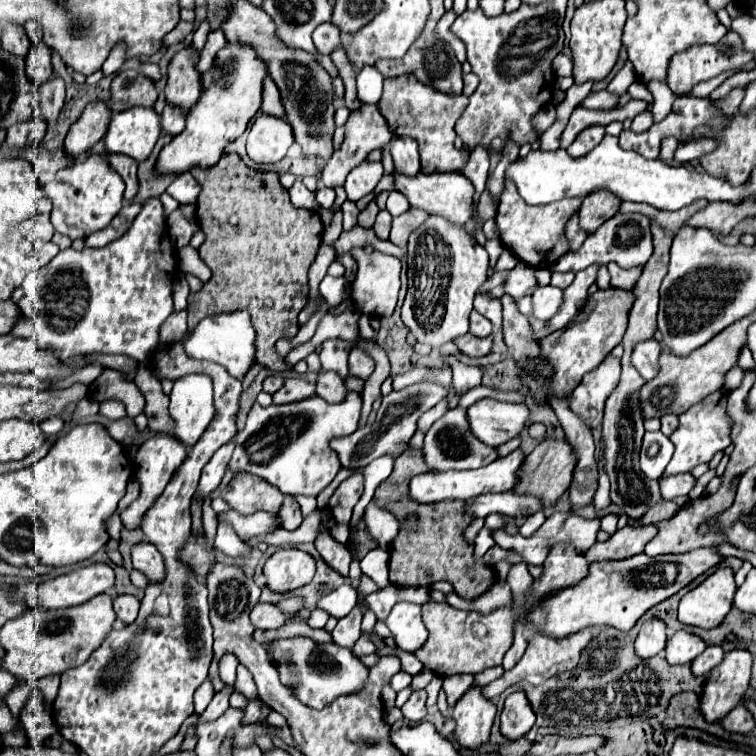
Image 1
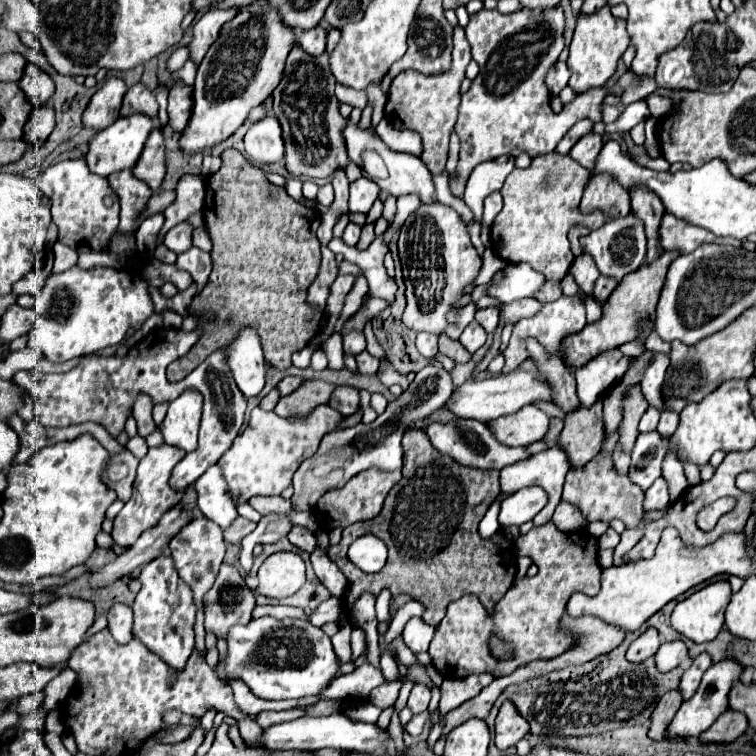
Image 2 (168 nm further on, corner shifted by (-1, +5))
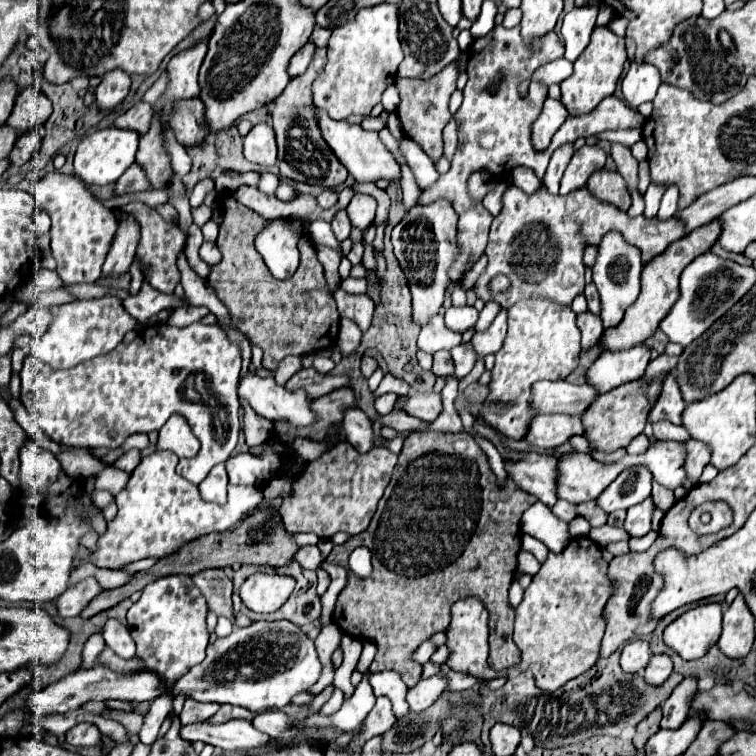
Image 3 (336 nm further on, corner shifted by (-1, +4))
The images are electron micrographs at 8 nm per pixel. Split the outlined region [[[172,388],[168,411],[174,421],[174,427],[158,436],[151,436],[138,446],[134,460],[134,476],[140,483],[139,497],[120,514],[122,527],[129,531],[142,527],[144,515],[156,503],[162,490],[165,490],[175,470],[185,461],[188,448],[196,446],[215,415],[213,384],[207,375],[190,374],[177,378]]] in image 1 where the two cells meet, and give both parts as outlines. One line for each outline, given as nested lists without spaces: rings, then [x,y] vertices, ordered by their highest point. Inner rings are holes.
[[[205,374],[186,375],[177,378],[172,388],[168,411],[169,416],[174,421],[174,427],[172,427],[172,430],[164,432],[163,435],[171,436],[174,440],[183,444],[185,448],[194,447],[215,415],[214,391],[211,378]]]
[[[163,433],[158,434],[158,436],[151,436],[145,443],[138,446],[134,460],[134,476],[140,483],[140,493],[139,497],[125,511],[121,511],[120,519],[123,528],[133,531],[142,527],[144,515],[156,503],[158,497],[162,494],[162,490],[165,490],[170,479],[172,479],[175,470],[185,461],[187,453],[188,448],[185,448],[183,444],[180,444],[171,436],[164,436]]]

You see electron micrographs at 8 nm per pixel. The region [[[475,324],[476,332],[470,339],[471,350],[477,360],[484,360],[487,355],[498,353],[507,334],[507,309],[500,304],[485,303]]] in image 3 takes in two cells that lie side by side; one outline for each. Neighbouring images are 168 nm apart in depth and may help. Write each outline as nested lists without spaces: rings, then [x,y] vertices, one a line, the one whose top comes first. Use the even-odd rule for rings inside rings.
[[[491,301],[491,303],[485,303],[484,309],[480,312],[478,317],[478,321],[475,324],[476,332],[487,331],[492,322],[494,322],[495,317],[497,317],[498,313],[500,313],[501,307],[500,304],[495,304],[495,301]]]
[[[501,308],[494,322],[487,331],[475,332],[470,339],[471,350],[477,360],[484,360],[487,355],[498,353],[507,334],[507,309]]]

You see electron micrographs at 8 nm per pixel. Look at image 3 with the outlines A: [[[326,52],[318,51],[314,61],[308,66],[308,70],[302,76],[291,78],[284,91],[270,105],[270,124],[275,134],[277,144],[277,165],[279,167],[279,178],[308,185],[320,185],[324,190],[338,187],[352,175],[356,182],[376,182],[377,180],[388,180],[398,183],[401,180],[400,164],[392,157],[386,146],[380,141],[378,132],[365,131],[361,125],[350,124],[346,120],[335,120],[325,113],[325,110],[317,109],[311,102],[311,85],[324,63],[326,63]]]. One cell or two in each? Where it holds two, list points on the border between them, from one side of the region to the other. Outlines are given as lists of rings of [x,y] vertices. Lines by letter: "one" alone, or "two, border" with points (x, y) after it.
A: two, border (316, 108), (313, 116), (321, 138), (349, 174)

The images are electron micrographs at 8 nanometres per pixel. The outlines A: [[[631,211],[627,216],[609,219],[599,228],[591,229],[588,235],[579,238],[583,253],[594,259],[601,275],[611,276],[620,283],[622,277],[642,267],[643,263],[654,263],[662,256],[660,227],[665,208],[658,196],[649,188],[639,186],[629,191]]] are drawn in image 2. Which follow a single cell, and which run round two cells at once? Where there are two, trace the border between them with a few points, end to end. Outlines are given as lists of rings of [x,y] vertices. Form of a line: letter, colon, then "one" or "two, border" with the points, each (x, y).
A: two, border (631, 211), (644, 224), (646, 237), (645, 262)

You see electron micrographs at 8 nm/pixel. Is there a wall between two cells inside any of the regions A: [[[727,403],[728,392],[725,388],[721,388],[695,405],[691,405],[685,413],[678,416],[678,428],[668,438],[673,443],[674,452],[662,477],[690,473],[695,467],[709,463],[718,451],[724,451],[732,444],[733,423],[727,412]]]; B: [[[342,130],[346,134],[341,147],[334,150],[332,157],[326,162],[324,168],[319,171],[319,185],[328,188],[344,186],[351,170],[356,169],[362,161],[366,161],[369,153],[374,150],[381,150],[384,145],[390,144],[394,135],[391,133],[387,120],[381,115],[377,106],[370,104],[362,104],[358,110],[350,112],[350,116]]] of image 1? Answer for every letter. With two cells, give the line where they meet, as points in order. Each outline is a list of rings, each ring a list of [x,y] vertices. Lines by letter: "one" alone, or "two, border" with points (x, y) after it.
A: one
B: one

